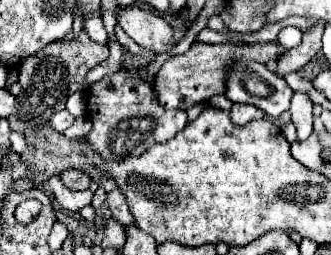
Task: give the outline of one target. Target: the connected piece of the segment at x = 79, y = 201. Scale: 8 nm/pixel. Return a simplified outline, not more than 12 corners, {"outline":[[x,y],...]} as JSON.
{"outline":[[58,176],[44,182],[58,206],[78,212],[90,206],[92,192],[68,190]]}

